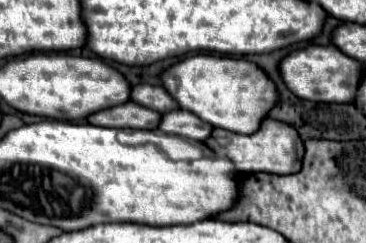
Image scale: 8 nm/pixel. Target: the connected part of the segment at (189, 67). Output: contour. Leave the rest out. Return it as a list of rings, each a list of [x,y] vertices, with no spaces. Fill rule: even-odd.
[[[190,55],[184,61],[172,65],[166,73],[162,73],[164,89],[180,103],[182,109],[192,111],[200,119],[212,123],[214,127],[222,127],[234,133],[248,135],[250,131],[258,131],[258,123],[268,117],[272,107],[278,103],[280,93],[276,83],[252,61],[234,59],[234,57],[220,57],[220,55]]]

